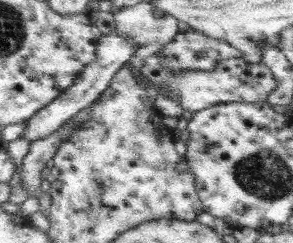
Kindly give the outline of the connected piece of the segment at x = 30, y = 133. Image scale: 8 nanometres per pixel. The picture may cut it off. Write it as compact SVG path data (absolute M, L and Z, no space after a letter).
M114 31L108 35L100 35L99 39L100 42L96 46L96 60L84 65L82 72L72 81L70 86L67 86L54 101L50 101L46 106L38 110L39 112L35 117L28 122L26 133L23 135L24 139L33 143L36 139L47 137L48 134L59 130L60 126L70 121L72 116L80 112L80 109L86 108L100 96L100 93L109 85L114 73L122 65L126 65L134 51L137 50L136 46L132 46L132 42L128 40L128 37L116 34Z

